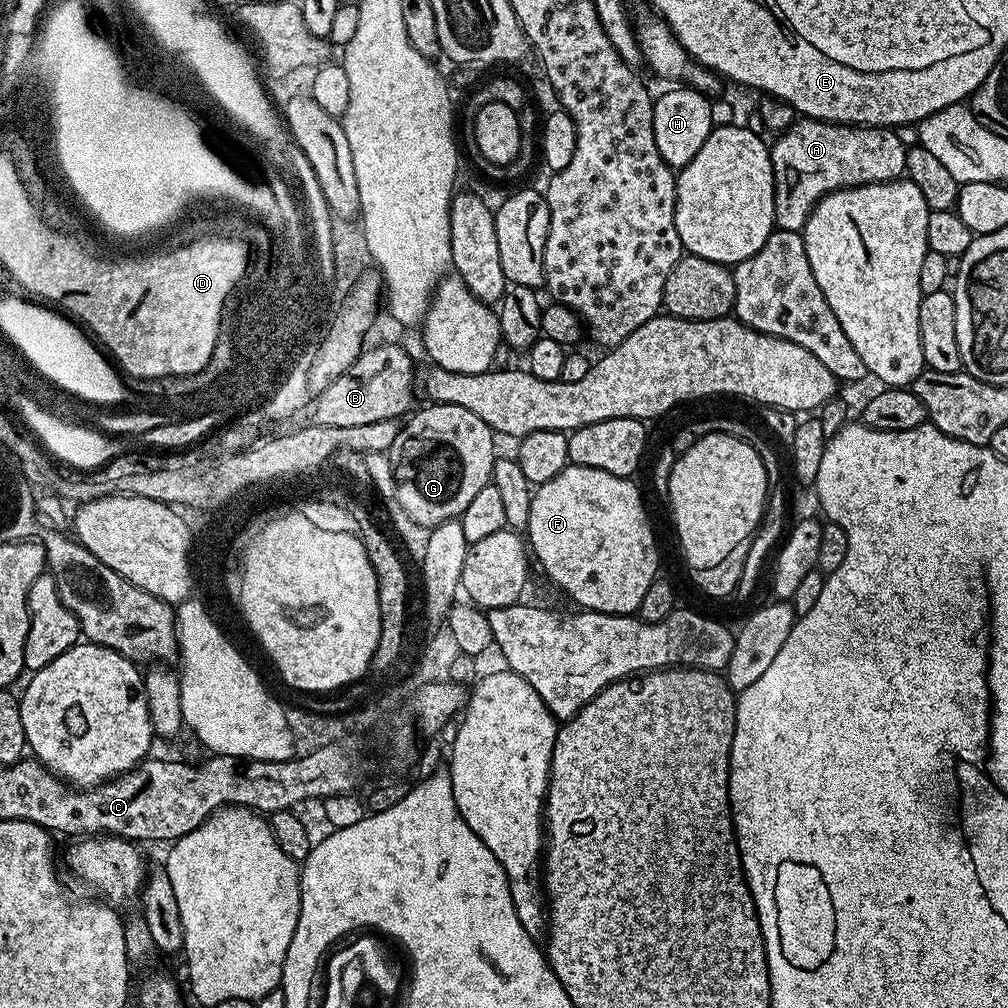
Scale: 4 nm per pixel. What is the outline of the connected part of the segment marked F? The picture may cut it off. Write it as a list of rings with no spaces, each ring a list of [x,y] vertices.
[[[569,463],[567,468],[563,468],[550,482],[535,485],[532,501],[530,502],[530,518],[526,529],[526,544],[531,555],[540,563],[540,568],[573,600],[573,605],[589,612],[605,612],[611,616],[627,616],[635,613],[640,607],[646,590],[650,590],[652,583],[658,578],[656,567],[660,564],[660,556],[656,553],[656,536],[652,533],[652,524],[648,521],[648,512],[644,509],[644,500],[640,497],[640,488],[636,485],[635,479],[627,476],[615,476],[606,470],[594,470],[590,466],[578,466]]]

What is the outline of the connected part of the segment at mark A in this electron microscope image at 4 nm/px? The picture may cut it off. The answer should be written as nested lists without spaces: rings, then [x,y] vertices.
[[[797,119],[771,141],[774,166],[776,228],[803,233],[804,223],[822,197],[840,188],[880,184],[905,173],[907,145],[895,129],[829,124],[827,120]]]

